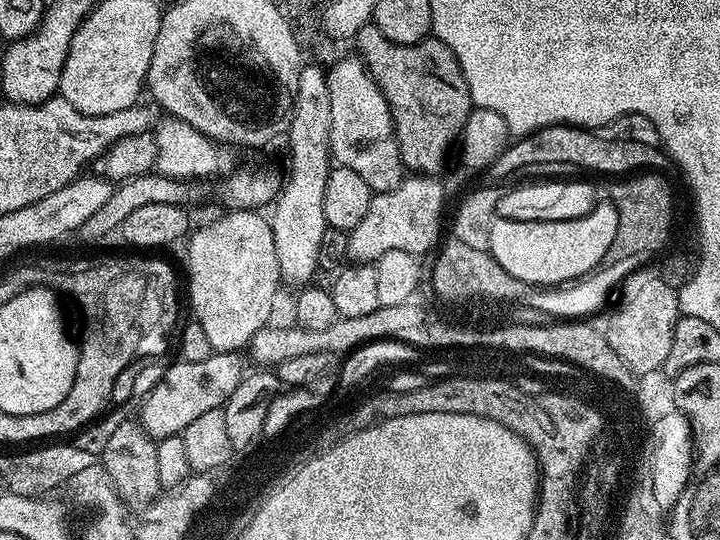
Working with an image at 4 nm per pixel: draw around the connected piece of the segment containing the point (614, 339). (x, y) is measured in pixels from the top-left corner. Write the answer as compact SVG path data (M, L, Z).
M642 267L630 273L618 288L620 305L612 312L608 328L603 329L605 338L610 342L610 350L626 362L632 372L656 374L664 368L670 354L670 342L674 338L674 326L682 313L676 297L677 289L663 281L657 267Z

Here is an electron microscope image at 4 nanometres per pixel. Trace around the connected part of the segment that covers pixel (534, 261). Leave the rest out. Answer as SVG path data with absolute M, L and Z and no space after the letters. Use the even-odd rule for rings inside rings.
M596 202L588 220L576 220L576 224L496 224L492 228L492 248L496 248L496 256L500 256L500 264L508 268L508 272L516 272L516 276L524 276L524 280L557 280L564 284L564 276L576 276L576 272L584 272L588 264L604 264L606 250L610 250L610 242L614 242L614 234L618 234L616 210L611 206L603 206Z

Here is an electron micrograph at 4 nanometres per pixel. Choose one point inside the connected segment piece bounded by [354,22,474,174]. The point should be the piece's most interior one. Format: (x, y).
(428, 99)

